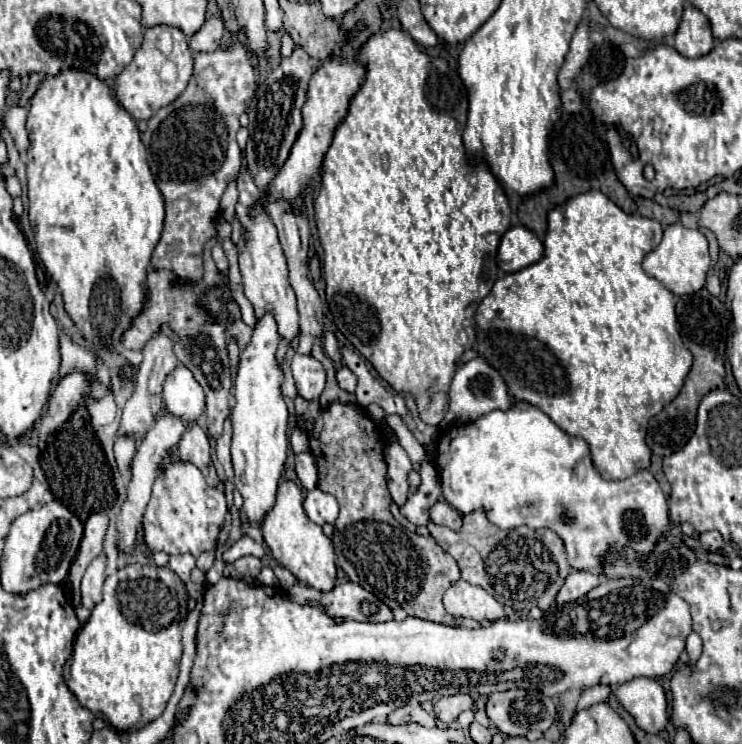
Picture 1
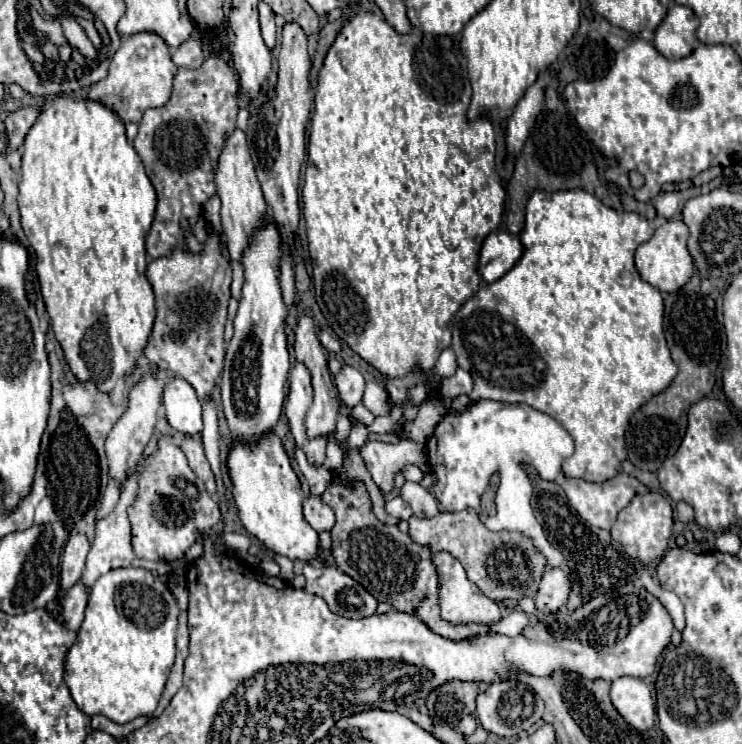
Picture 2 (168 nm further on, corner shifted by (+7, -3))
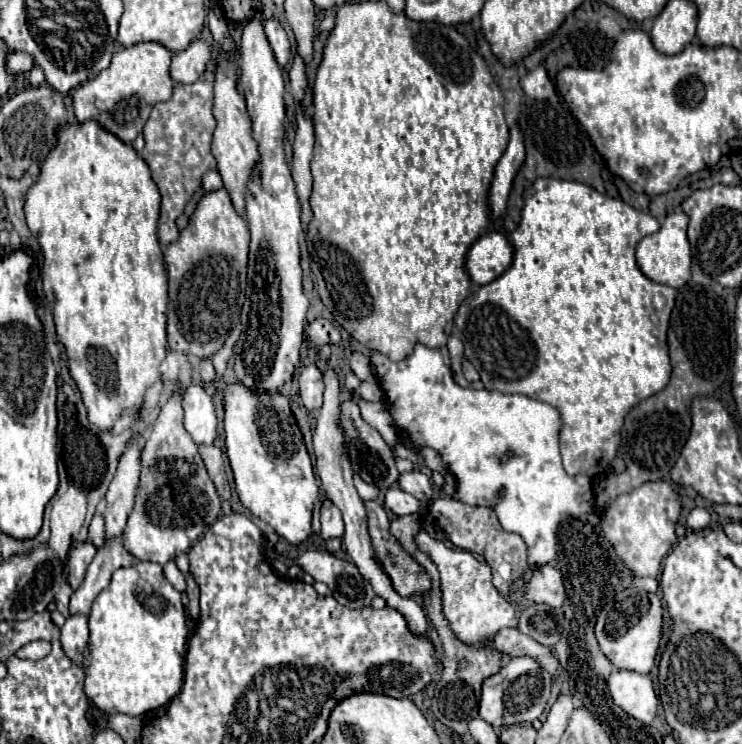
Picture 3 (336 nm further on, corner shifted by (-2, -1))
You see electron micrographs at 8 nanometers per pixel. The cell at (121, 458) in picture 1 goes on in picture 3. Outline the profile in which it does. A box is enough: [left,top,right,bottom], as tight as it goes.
[88,512,106,548]

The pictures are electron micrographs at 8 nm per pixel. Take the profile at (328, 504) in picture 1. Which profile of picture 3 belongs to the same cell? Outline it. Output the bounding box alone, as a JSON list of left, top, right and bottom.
[320,500,344,540]

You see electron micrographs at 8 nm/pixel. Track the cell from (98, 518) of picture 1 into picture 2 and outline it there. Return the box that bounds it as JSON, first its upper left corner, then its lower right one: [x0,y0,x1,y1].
[61,534,89,596]

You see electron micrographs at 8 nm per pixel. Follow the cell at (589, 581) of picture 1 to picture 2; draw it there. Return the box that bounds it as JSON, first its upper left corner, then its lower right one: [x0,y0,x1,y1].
[535,568,571,614]

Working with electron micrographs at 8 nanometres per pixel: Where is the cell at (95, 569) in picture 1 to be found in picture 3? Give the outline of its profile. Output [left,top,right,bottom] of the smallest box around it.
[62,614,88,666]

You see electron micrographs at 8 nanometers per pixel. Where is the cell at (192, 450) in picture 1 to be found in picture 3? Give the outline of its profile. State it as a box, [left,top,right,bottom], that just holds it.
[198,444,230,500]

